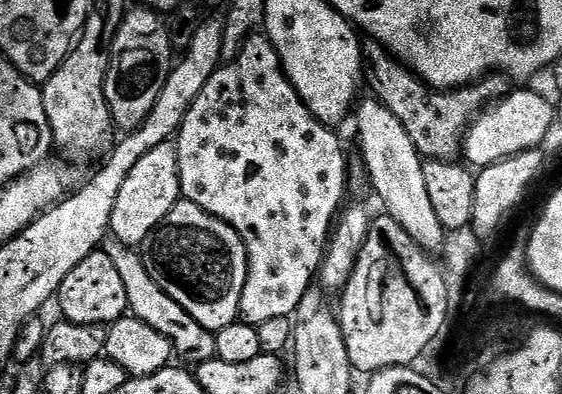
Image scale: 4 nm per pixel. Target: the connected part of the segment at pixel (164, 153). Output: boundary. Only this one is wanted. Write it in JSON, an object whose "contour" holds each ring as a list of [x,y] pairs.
{"contour":[[[175,143],[154,146],[154,150],[150,150],[150,154],[143,156],[138,166],[134,166],[130,174],[126,174],[126,182],[122,182],[122,190],[118,190],[118,202],[114,202],[112,211],[111,235],[127,248],[143,245],[180,199],[182,197]]]}

